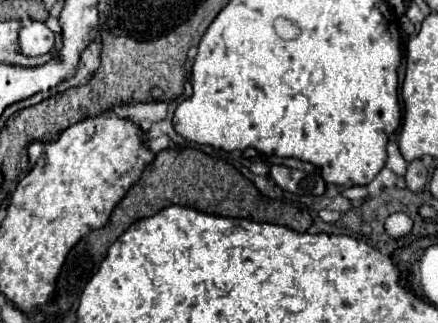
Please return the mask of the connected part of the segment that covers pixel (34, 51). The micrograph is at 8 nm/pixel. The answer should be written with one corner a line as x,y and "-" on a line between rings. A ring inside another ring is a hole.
28,21
18,31
18,51
26,57
40,57
54,45
54,33
40,21

